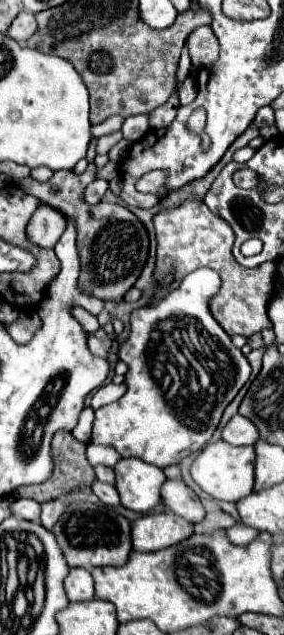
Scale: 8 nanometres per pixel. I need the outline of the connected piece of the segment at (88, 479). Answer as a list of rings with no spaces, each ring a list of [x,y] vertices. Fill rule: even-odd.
[[[58,432],[52,440],[52,460],[54,460],[54,472],[50,480],[38,484],[38,486],[22,486],[16,488],[16,496],[34,498],[36,502],[54,500],[62,494],[72,492],[80,486],[90,486],[96,476],[94,468],[86,460],[86,444],[78,442],[72,432]]]

